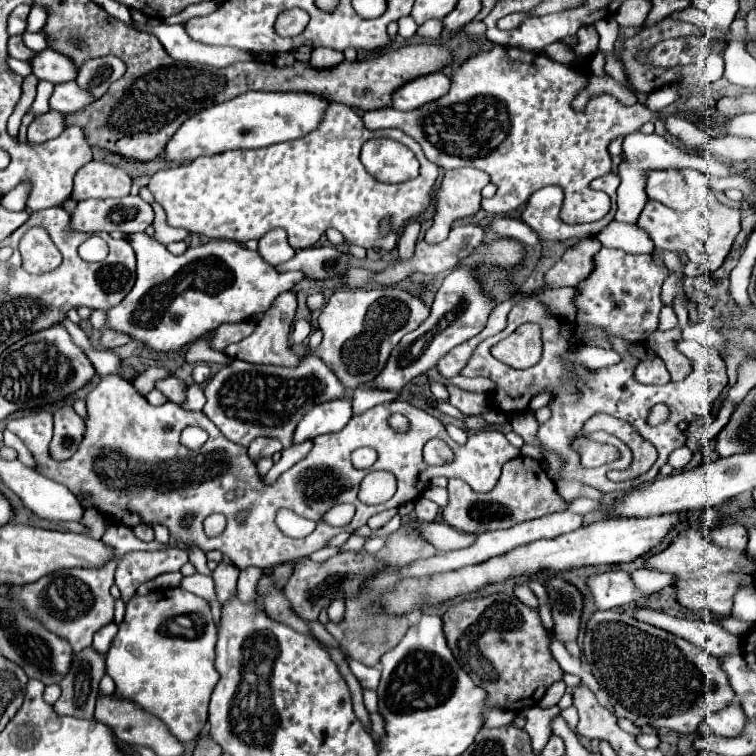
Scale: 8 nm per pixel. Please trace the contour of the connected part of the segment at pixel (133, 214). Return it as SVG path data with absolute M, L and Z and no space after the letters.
M140 197L122 199L84 199L70 215L70 229L82 233L122 231L126 235L146 231L154 221L152 207Z

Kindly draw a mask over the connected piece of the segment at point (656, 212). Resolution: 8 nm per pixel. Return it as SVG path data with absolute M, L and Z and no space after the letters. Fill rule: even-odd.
M706 187L702 193L706 197L704 203L700 199L700 205L690 211L678 213L660 201L648 201L638 217L638 227L650 235L656 249L684 251L688 255L688 265L684 267L686 277L698 277L716 271L724 263L734 237L740 231L740 207L720 203L710 187Z

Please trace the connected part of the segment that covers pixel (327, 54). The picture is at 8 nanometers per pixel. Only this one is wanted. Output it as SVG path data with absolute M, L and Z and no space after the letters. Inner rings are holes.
M322 47L322 49L314 49L312 57L310 57L310 63L314 67L334 67L338 63L344 61L344 53L342 51L336 51L336 49L330 49L330 47Z

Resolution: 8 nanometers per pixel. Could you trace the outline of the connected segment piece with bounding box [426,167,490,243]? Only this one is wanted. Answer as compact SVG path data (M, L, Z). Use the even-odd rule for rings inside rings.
M461 167L452 169L445 172L442 180L442 185L437 187L434 192L434 205L436 208L436 217L434 217L434 223L432 227L426 231L426 241L428 243L438 243L438 241L444 241L450 233L450 227L452 227L452 221L464 217L464 215L470 215L474 213L476 209L480 209L480 201L482 201L482 187L490 181L488 173L480 171L480 169L474 169L474 167Z

